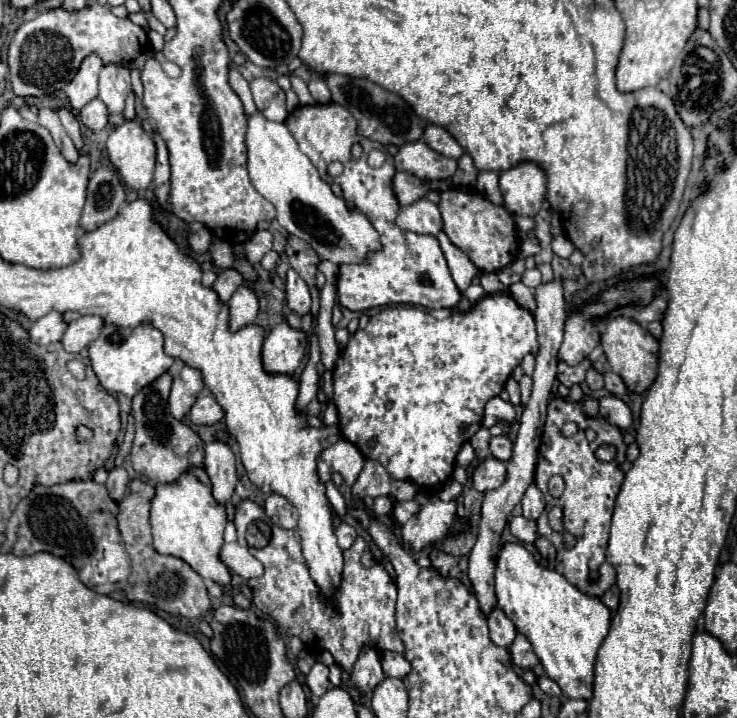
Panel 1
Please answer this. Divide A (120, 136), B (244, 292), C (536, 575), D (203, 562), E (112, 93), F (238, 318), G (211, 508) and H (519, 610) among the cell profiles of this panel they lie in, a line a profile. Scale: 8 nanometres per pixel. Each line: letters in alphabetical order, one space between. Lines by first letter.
A
B F
C H
D G
E

